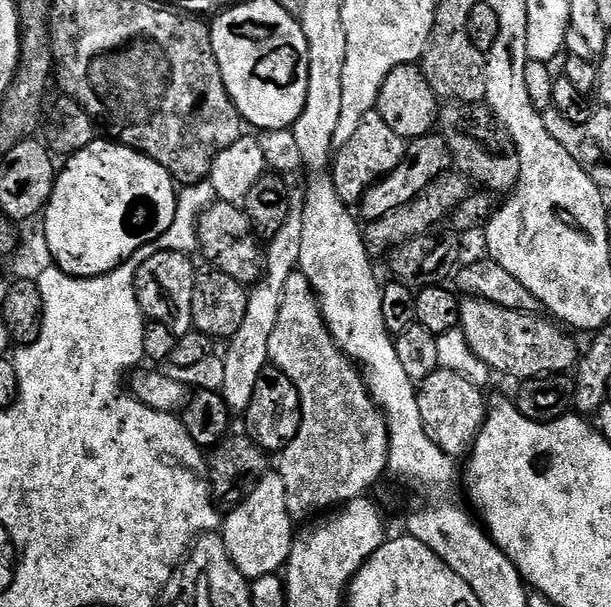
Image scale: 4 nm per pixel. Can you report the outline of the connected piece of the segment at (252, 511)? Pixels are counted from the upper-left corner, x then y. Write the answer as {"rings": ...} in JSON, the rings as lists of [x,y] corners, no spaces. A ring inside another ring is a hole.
{"rings":[[[280,474],[263,475],[256,488],[227,512],[222,534],[228,556],[249,581],[275,575],[287,564],[294,538],[294,521],[286,509],[286,485]]]}

